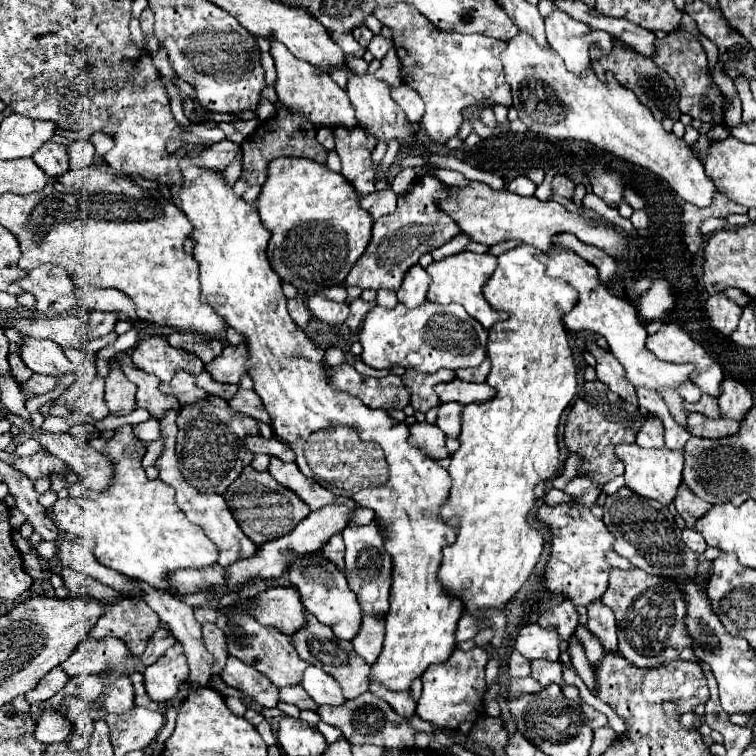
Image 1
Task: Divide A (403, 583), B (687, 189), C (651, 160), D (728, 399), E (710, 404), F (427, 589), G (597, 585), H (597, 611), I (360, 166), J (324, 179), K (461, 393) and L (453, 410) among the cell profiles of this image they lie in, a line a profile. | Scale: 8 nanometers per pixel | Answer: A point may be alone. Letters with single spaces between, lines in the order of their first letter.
A F
B C
D
E
G
H
I
J
K
L

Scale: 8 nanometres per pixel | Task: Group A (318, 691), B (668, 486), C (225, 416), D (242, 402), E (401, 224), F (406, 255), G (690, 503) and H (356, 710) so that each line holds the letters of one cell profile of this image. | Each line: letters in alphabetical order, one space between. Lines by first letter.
A
B
C
D
E F
G
H

